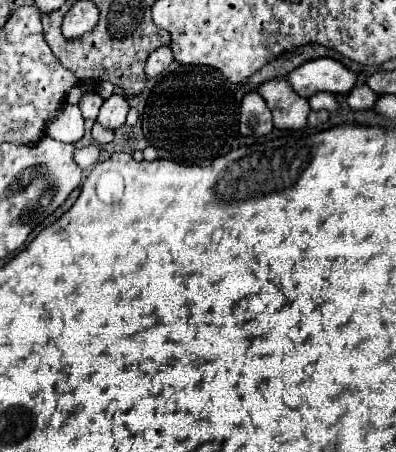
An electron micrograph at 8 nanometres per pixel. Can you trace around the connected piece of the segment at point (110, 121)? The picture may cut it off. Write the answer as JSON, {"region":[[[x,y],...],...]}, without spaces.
{"region":[[[113,94],[111,98],[107,98],[101,106],[101,112],[97,116],[97,122],[111,128],[111,130],[117,130],[119,126],[125,124],[125,118],[127,118],[127,112],[129,112],[129,102],[123,94]]]}

